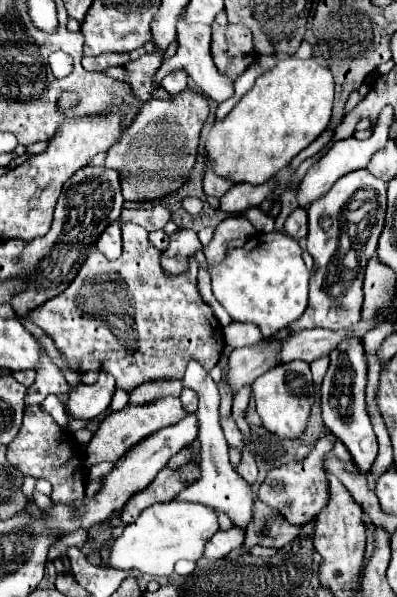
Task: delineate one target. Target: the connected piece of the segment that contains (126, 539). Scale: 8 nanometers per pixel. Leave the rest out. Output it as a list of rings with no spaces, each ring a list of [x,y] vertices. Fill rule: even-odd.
[[[179,500],[155,504],[143,510],[143,514],[123,530],[123,534],[111,546],[111,558],[103,560],[101,564],[119,570],[137,568],[143,574],[163,580],[173,572],[177,560],[183,558],[197,562],[197,558],[203,552],[203,546],[211,540],[211,536],[217,530],[219,530],[217,510],[209,506]]]

